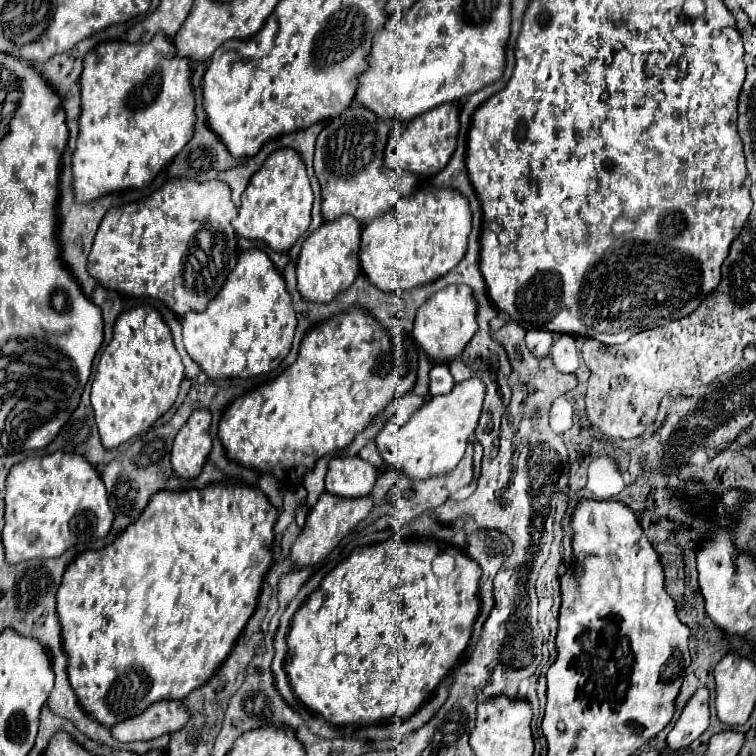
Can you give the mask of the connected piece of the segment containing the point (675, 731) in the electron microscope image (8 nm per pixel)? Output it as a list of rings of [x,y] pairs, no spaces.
[[[700,688],[690,698],[690,702],[686,704],[678,722],[674,724],[674,728],[670,730],[670,734],[666,738],[666,750],[664,750],[666,754],[686,750],[688,744],[694,742],[708,728],[708,722],[710,722],[708,702],[710,702],[710,694],[706,688]]]

